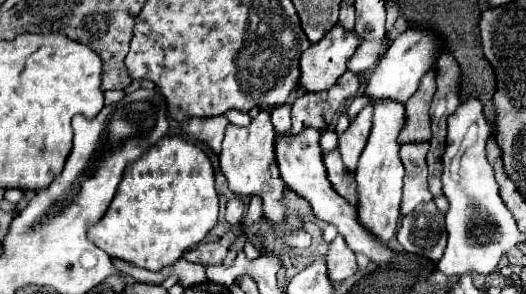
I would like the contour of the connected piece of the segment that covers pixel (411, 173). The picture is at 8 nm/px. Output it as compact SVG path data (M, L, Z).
M429 142L403 144L399 150L401 162L405 166L401 214L413 212L415 206L419 206L421 202L429 202L433 198L427 186L427 164L425 164L427 150L429 150Z

